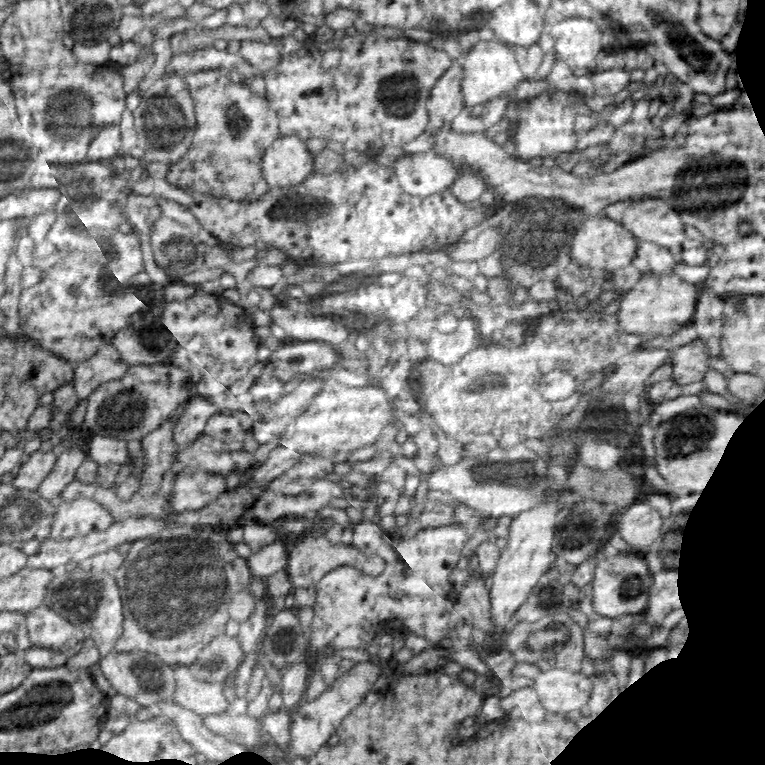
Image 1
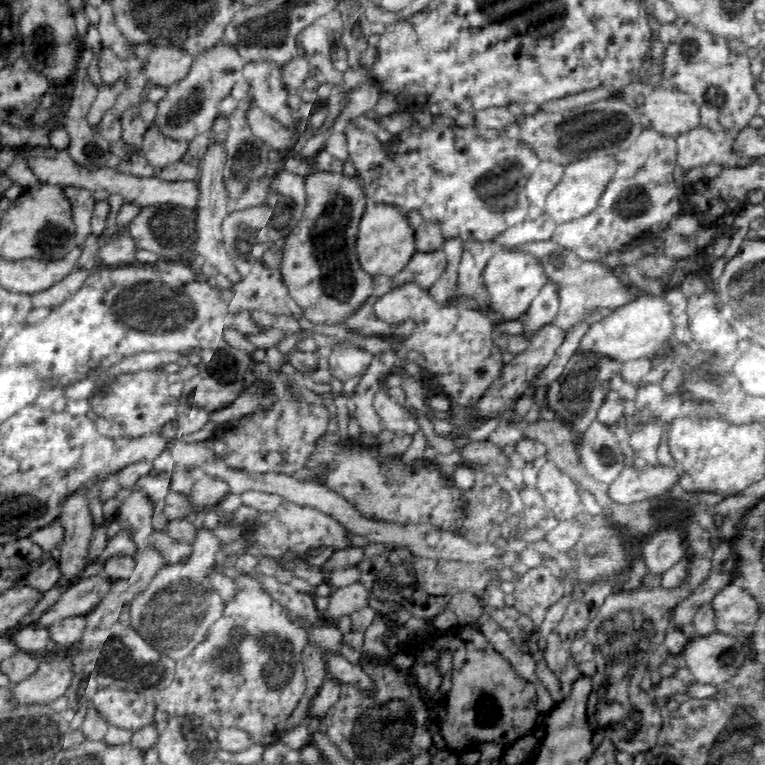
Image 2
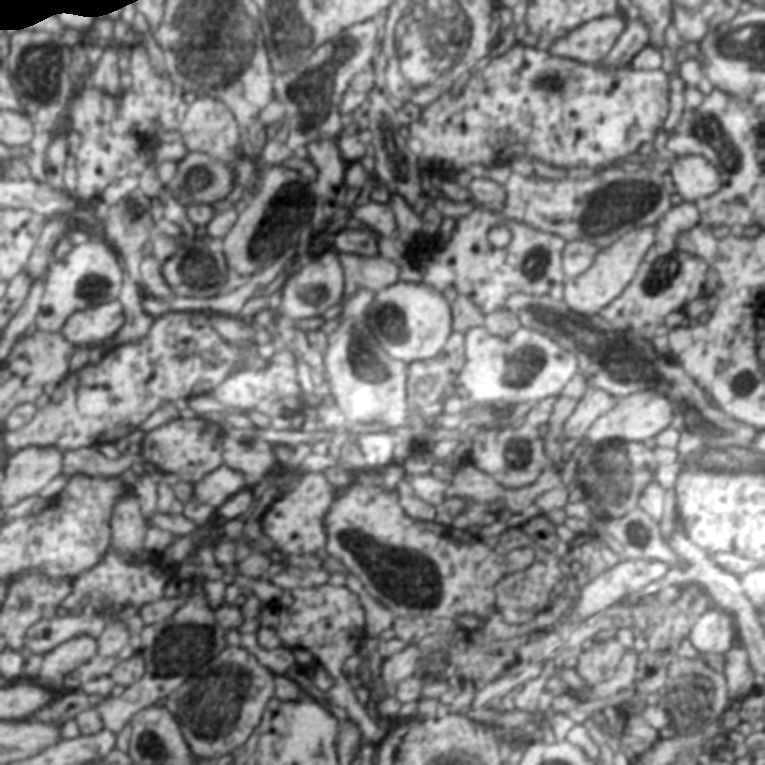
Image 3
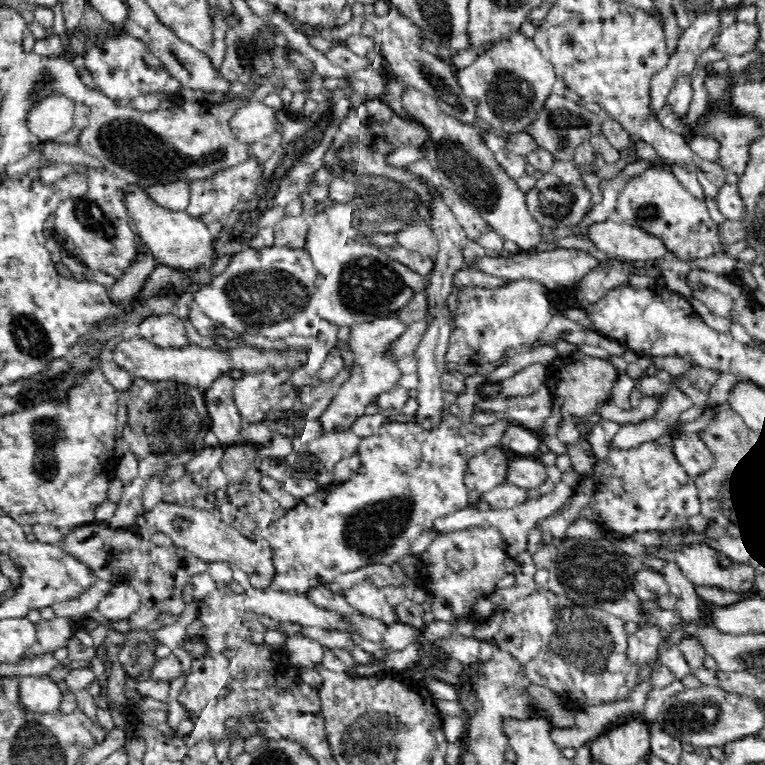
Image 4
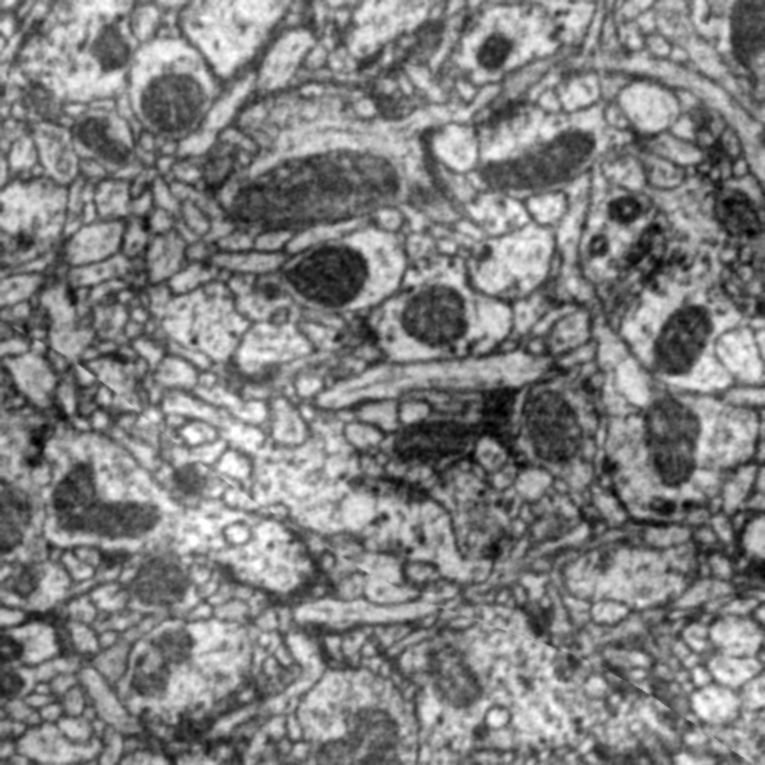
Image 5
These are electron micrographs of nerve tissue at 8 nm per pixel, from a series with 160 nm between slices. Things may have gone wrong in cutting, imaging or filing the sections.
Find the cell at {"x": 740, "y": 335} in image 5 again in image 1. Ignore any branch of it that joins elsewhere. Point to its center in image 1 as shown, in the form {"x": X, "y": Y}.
{"x": 661, "y": 307}

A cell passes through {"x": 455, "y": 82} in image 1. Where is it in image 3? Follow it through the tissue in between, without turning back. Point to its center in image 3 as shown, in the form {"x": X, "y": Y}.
{"x": 579, "y": 255}

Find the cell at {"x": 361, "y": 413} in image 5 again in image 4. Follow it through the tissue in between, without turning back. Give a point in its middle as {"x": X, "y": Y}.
{"x": 373, "y": 371}

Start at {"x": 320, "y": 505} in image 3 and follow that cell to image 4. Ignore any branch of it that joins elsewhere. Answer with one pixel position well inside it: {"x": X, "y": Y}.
{"x": 485, "y": 470}

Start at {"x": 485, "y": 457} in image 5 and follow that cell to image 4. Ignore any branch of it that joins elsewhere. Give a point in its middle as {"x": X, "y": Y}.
{"x": 226, "y": 424}

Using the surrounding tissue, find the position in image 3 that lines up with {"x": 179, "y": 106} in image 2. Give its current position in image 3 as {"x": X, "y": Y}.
{"x": 222, "y": 151}

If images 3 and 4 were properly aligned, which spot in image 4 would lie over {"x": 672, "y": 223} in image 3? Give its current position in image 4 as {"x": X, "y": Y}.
{"x": 80, "y": 166}

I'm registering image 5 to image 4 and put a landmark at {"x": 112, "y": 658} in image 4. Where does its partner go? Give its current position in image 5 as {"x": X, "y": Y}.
{"x": 629, "y": 658}

